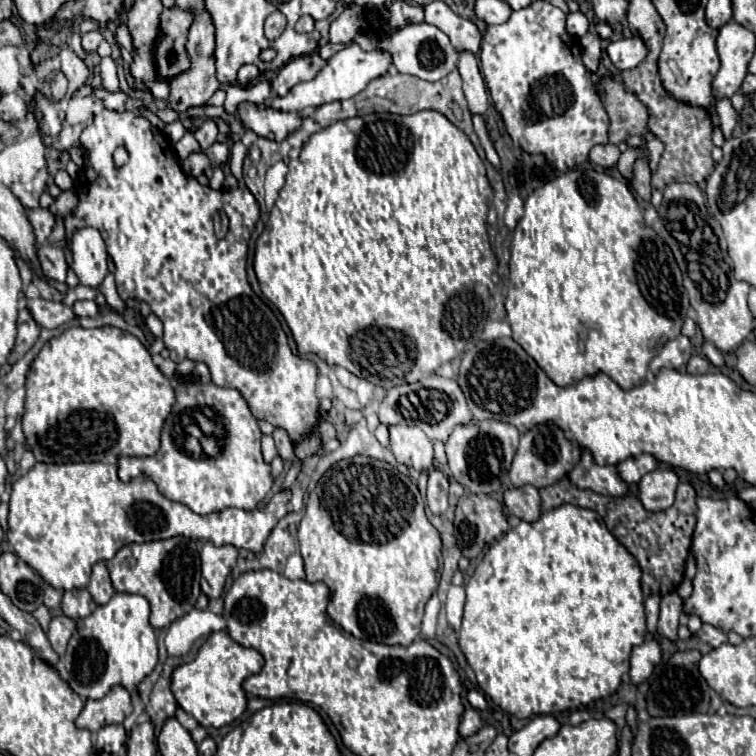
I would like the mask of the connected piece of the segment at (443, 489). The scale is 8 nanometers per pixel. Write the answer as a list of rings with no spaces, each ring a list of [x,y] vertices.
[[[433,469],[429,473],[429,483],[427,483],[427,505],[429,505],[429,509],[435,515],[443,515],[449,507],[447,497],[449,497],[447,475],[441,473],[439,469]]]

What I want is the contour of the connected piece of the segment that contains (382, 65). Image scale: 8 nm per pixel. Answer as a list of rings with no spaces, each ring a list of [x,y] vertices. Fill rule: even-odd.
[[[353,41],[351,45],[345,45],[341,51],[337,51],[327,63],[325,67],[319,71],[317,77],[313,77],[311,81],[299,83],[297,87],[293,87],[293,91],[289,91],[289,95],[281,97],[281,99],[273,99],[271,107],[281,109],[281,111],[303,111],[307,107],[317,107],[321,103],[331,103],[331,101],[339,101],[339,99],[351,99],[355,97],[359,91],[365,89],[365,85],[383,75],[385,69],[389,67],[391,59],[387,51],[371,51],[365,53],[361,51],[361,47]]]

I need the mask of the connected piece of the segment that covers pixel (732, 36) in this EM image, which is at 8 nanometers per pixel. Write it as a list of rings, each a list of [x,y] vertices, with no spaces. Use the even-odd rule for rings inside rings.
[[[729,21],[719,29],[717,53],[721,59],[721,69],[711,83],[711,109],[715,109],[717,101],[731,99],[739,91],[747,75],[747,63],[755,53],[753,31],[741,27],[735,21]]]

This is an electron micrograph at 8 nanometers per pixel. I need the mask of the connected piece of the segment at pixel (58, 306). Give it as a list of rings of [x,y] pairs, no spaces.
[[[27,299],[27,307],[29,307],[33,319],[45,329],[55,329],[63,323],[77,319],[73,309],[65,303],[55,303],[55,301],[47,301],[47,299],[33,299],[33,301]]]

